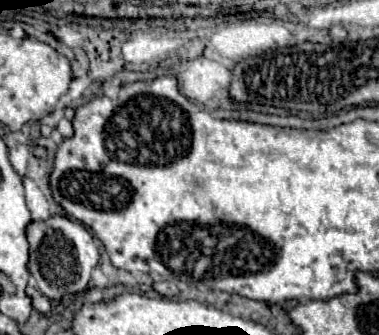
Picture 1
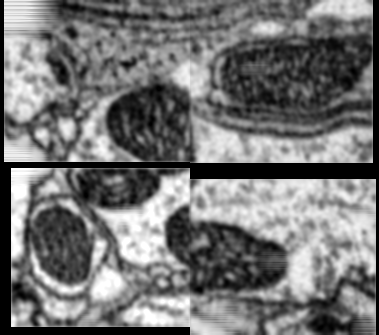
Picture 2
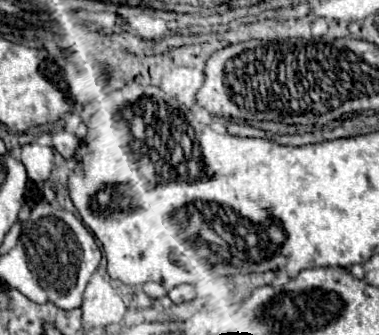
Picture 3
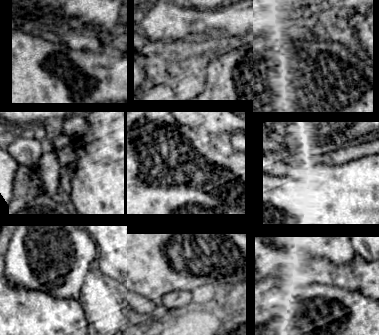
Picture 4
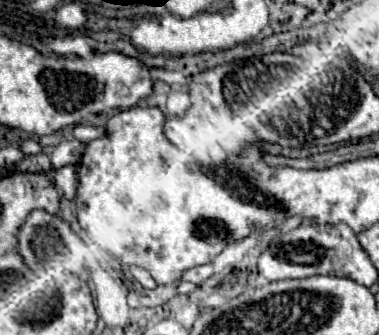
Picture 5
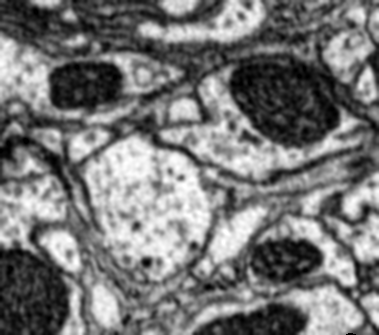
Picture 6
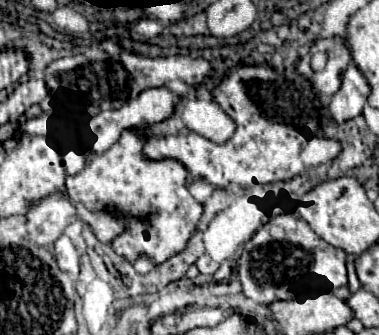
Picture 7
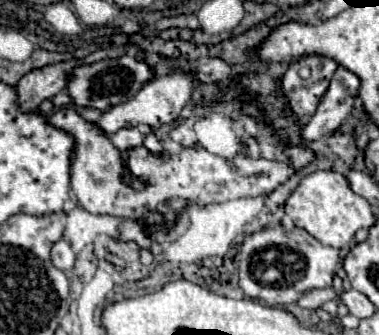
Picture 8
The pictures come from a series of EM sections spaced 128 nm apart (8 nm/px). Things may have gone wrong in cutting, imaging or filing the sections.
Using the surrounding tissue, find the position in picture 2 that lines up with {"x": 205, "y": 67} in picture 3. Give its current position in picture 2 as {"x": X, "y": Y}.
{"x": 201, "y": 68}

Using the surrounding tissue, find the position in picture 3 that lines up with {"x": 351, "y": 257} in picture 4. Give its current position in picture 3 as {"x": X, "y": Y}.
{"x": 346, "y": 244}

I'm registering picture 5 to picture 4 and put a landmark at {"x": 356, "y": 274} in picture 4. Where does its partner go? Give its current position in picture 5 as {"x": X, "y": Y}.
{"x": 359, "y": 263}

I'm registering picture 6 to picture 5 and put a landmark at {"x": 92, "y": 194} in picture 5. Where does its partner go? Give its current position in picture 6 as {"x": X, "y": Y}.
{"x": 97, "y": 190}

